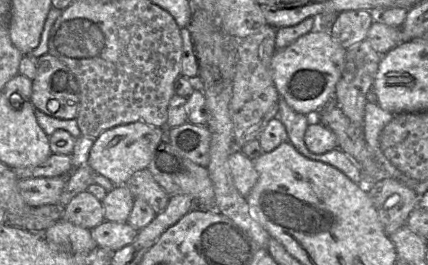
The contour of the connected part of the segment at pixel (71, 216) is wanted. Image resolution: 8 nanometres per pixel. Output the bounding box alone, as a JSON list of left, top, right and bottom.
[62,190,104,230]

